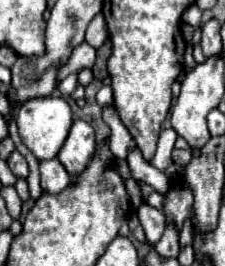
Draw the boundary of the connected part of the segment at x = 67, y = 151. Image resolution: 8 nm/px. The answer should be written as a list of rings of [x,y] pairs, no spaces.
[[[75,120],[57,158],[71,176],[79,176],[95,152],[95,132],[85,120]]]

